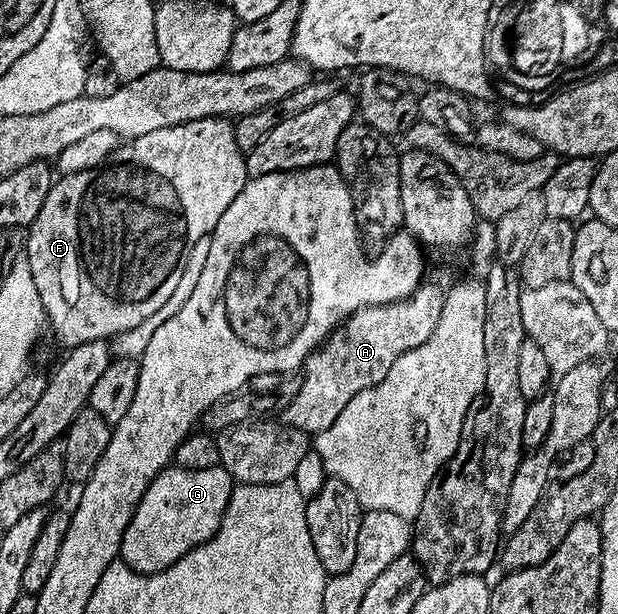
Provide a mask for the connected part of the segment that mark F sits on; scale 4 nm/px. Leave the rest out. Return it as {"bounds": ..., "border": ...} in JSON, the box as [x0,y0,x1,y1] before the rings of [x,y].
{"bounds":[24,117,247,347],"border":[[[225,117],[196,119],[178,126],[151,131],[119,144],[114,150],[114,156],[105,165],[59,176],[51,184],[48,199],[44,199],[44,207],[40,207],[40,215],[36,215],[33,225],[29,226],[30,238],[27,239],[24,249],[24,256],[32,267],[32,279],[42,300],[42,310],[46,313],[49,328],[54,328],[55,335],[66,347],[73,347],[89,341],[106,341],[136,327],[136,323],[144,323],[144,319],[148,319],[148,315],[155,313],[168,299],[168,295],[172,295],[176,283],[180,283],[182,262],[185,261],[191,245],[196,239],[213,233],[216,223],[220,223],[220,215],[224,215],[236,195],[242,193],[247,180],[246,158],[236,147],[233,124]]]}

